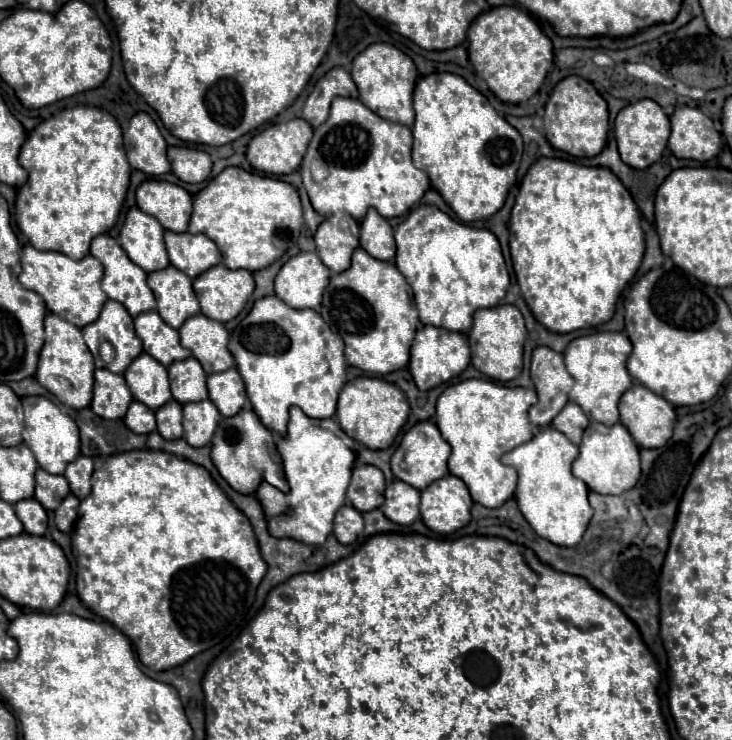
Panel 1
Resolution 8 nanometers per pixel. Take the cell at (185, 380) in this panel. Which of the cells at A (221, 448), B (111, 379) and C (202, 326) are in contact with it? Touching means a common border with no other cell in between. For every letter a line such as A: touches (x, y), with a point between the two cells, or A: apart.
A: apart
B: apart
C: touches (200, 364)

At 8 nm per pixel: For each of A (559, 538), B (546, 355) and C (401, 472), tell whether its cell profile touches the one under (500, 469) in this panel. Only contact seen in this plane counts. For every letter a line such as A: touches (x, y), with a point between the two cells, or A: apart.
A: touches (513, 466)
B: touches (531, 406)
C: touches (446, 441)

